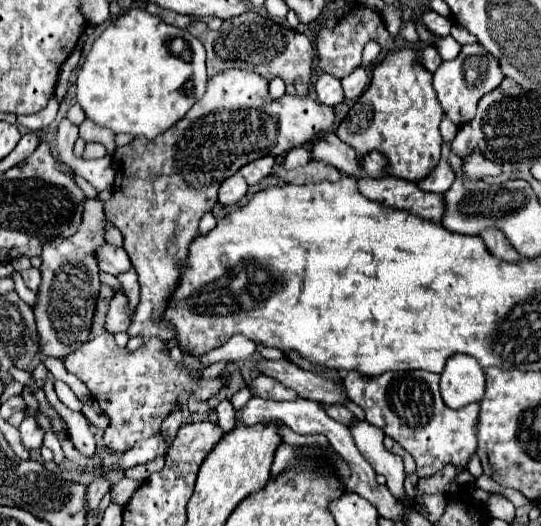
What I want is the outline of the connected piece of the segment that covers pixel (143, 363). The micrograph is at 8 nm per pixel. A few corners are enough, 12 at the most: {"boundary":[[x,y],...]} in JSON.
{"boundary":[[104,332],[64,360],[98,400],[104,444],[160,434],[188,392],[206,402],[228,378],[170,358],[168,340],[130,352]]}

